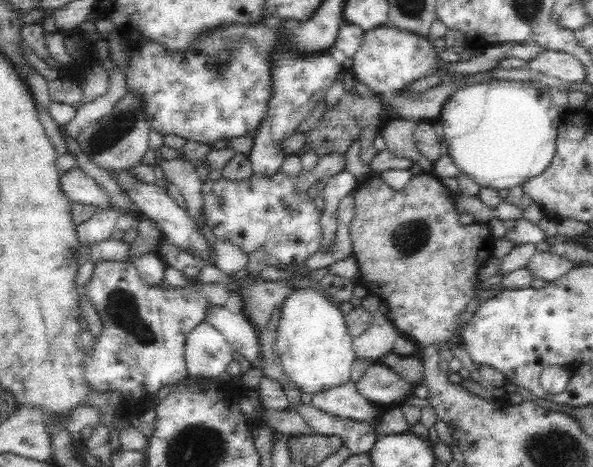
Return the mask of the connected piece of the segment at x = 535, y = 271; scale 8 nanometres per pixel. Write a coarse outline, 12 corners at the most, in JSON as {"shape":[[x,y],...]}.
{"shape":[[536,251],[525,265],[534,277],[555,281],[575,265],[555,253]]}

